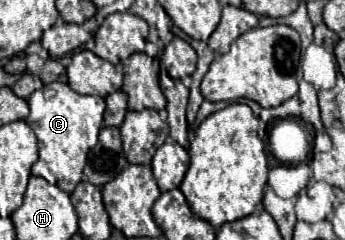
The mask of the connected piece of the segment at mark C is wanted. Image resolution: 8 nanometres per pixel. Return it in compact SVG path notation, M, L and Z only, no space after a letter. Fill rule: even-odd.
M53 82L35 90L27 102L31 112L25 122L37 134L39 158L45 160L49 170L55 174L57 186L65 192L73 192L73 188L81 182L87 152L97 144L97 136L103 126L105 100L101 96L81 96L73 92L69 84Z

